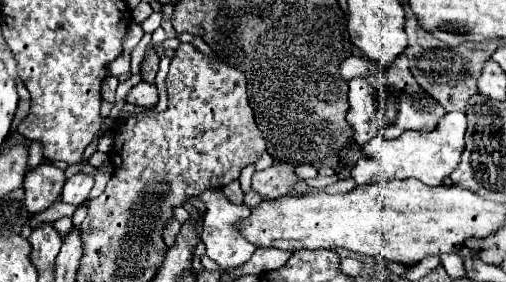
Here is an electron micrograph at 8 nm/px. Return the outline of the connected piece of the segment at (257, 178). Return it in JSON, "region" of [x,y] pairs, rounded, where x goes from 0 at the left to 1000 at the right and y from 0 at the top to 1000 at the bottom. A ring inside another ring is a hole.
{"region":[[[545,574],[530,603],[502,610],[498,674],[510,681],[522,709],[538,709],[538,702],[553,702],[561,688],[573,688],[577,681],[577,652],[585,638],[589,631],[581,617],[581,589],[577,582]]]}

